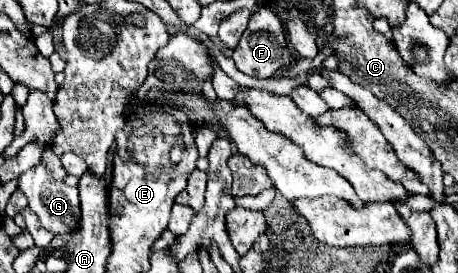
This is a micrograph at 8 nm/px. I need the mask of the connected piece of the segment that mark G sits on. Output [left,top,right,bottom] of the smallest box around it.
[19,161,81,235]

